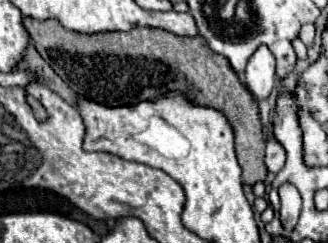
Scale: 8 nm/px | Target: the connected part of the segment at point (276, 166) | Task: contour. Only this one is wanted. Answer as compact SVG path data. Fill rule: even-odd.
M270 140L266 146L266 168L268 168L268 172L278 174L278 170L282 170L282 166L284 166L284 160L286 160L284 148L276 140Z

